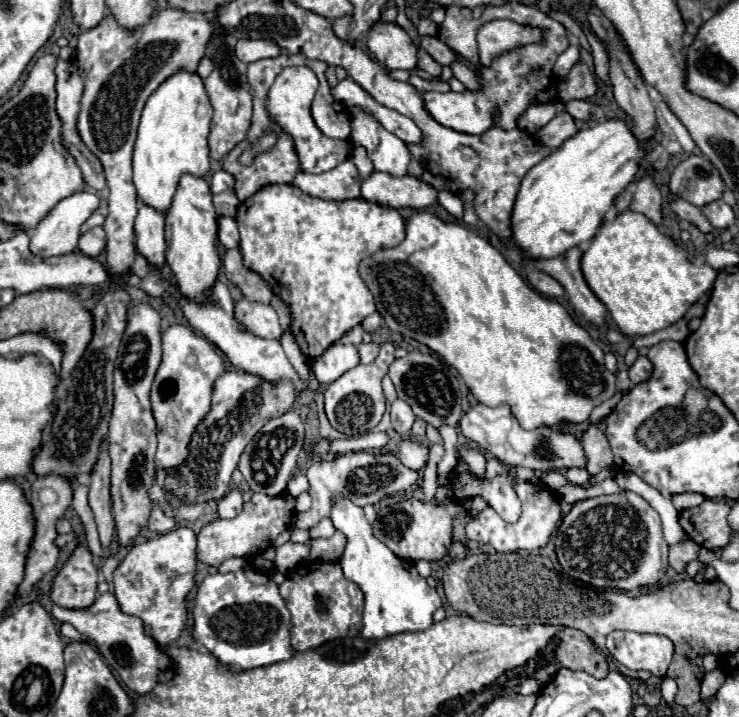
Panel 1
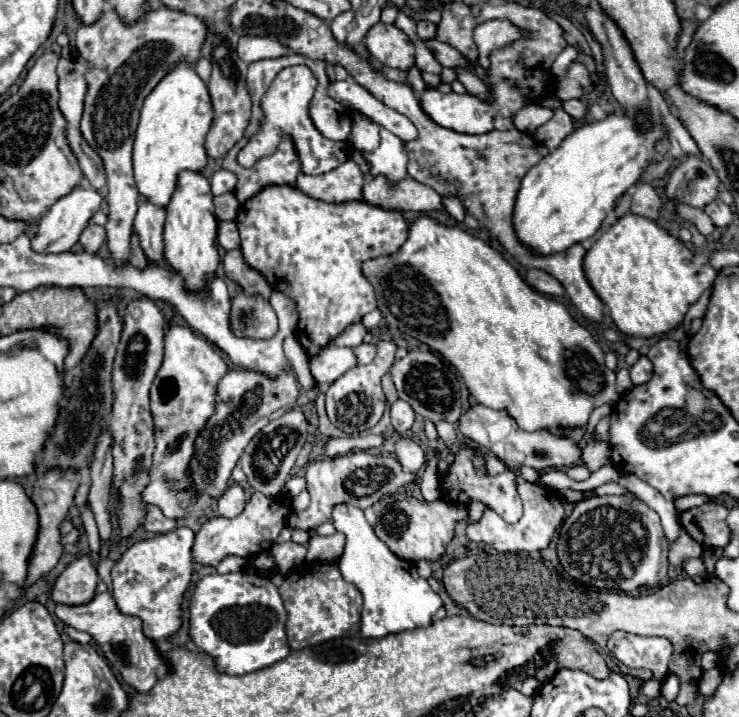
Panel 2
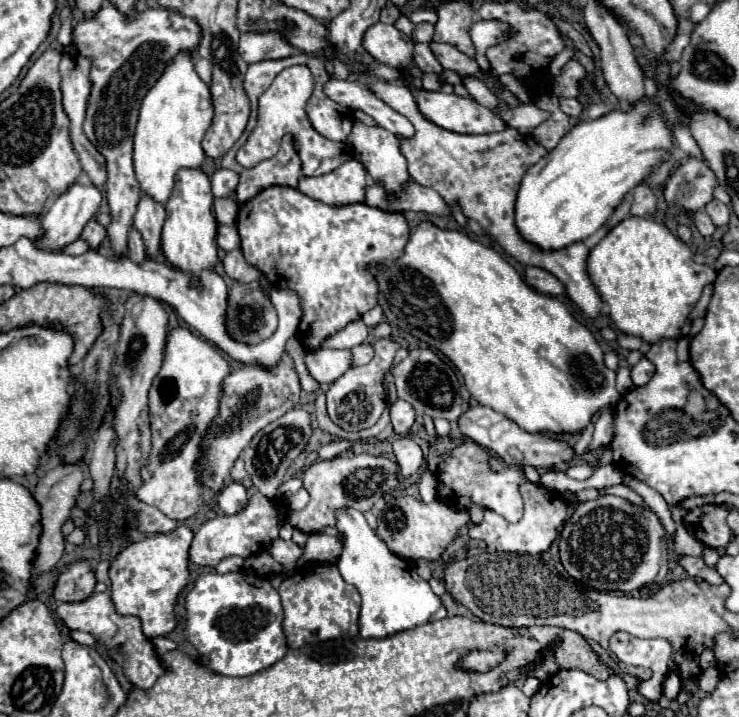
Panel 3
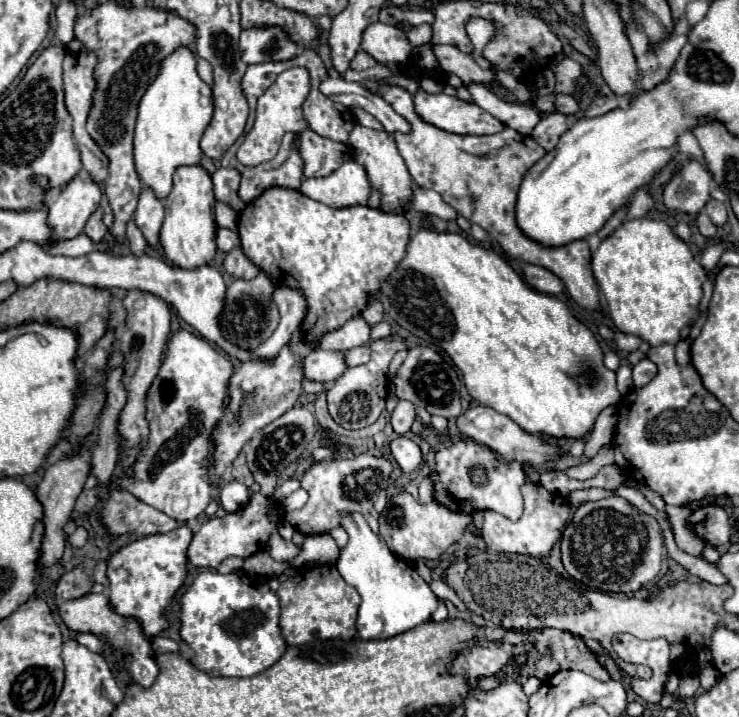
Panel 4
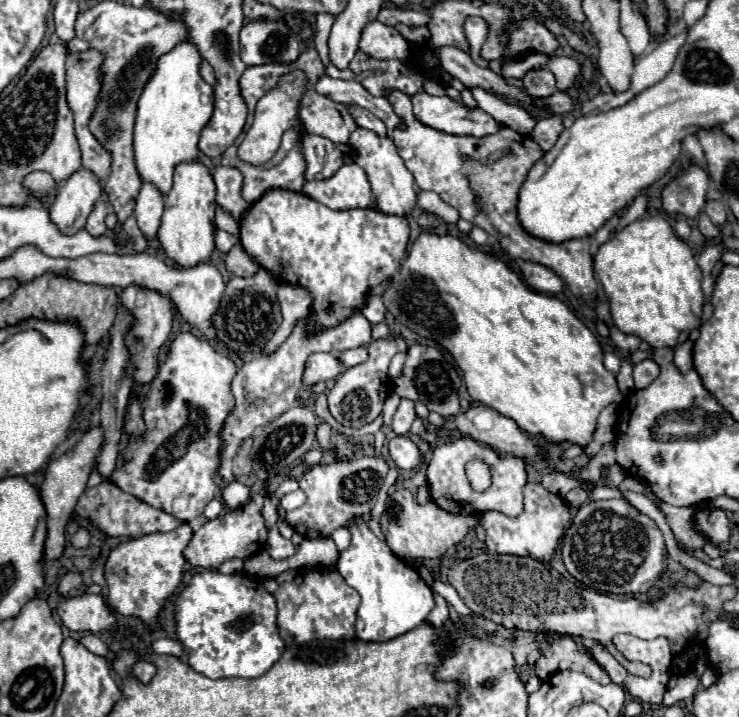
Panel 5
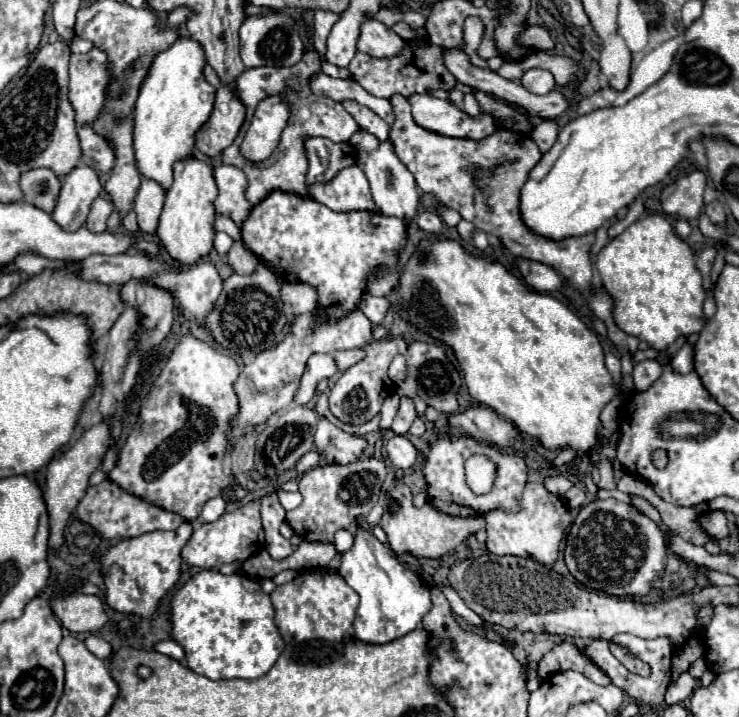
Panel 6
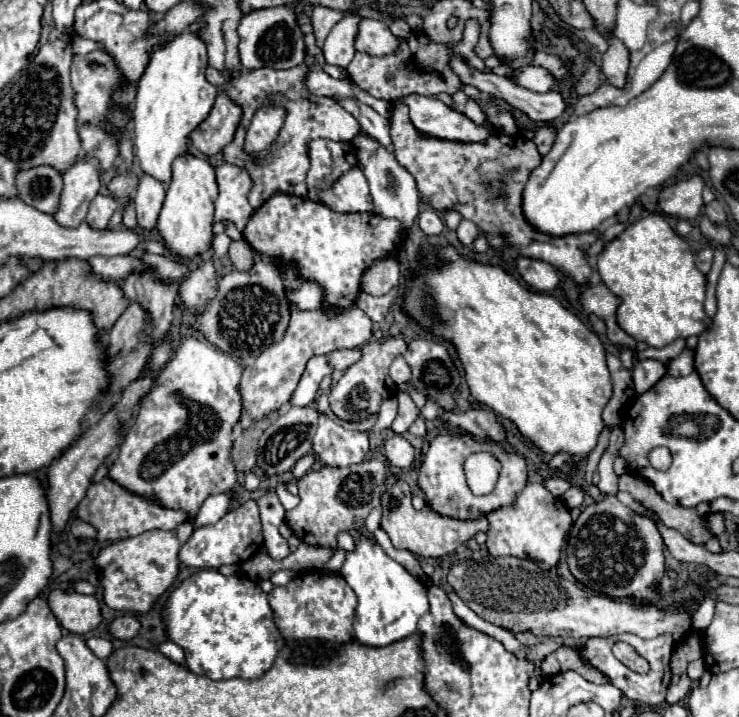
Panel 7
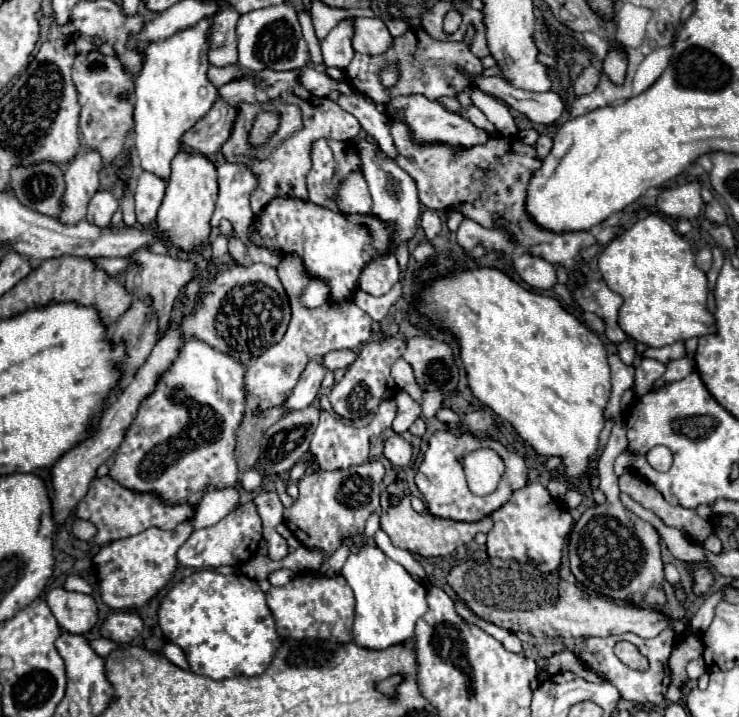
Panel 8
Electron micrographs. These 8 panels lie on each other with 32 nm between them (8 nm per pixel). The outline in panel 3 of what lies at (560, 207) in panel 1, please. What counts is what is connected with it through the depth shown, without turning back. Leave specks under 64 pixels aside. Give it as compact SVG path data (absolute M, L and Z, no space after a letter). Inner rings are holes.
M662 90L660 98L664 102L662 114L656 114L654 106L646 98L636 106L632 106L628 112L614 110L604 118L576 124L560 140L560 144L552 152L548 152L548 156L544 156L538 164L534 164L526 172L516 200L516 228L526 242L534 244L544 252L552 252L562 250L574 242L586 240L606 222L606 218L614 212L614 208L622 202L622 198L630 192L630 188L640 184L652 166L658 166L662 162L664 154L672 148L670 124L672 122L684 124L684 120L680 116L678 106L670 100L668 90Z

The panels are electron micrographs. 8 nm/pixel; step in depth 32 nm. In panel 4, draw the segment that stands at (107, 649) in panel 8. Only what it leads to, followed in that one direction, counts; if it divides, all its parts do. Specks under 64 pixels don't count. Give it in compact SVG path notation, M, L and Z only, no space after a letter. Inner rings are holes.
M76 634L74 636L82 646L86 646L86 648L90 648L92 652L102 652L102 642L94 636L94 634Z

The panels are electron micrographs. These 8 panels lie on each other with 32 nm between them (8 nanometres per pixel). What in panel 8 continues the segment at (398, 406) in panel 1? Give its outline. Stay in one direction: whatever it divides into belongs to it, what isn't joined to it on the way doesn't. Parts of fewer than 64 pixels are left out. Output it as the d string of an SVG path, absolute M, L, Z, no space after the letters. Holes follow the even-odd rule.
M400 390L396 394L396 404L398 404L398 412L396 412L396 418L392 422L392 430L396 434L402 434L412 426L412 422L416 418L420 418L420 406L404 390Z

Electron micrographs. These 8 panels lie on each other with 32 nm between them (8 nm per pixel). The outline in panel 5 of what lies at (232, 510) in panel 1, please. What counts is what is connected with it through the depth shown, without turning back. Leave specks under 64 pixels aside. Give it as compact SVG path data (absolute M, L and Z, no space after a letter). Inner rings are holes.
M230 482L230 484L226 484L224 488L222 488L222 500L224 500L224 506L228 508L228 510L236 510L236 508L240 508L242 504L246 504L248 502L248 496L250 496L250 490L248 490L248 486L244 486L244 484L240 484L240 482Z

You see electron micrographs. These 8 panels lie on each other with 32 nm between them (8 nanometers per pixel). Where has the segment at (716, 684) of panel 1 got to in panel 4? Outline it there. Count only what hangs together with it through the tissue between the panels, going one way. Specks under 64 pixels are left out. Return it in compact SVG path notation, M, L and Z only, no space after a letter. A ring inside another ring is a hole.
M708 666L708 668L704 668L704 670L700 672L700 676L698 676L698 680L700 680L700 686L702 686L704 690L708 690L708 688L712 688L712 686L716 684L716 680L718 680L718 676L720 676L720 672L716 672L716 668L712 668L712 666Z

